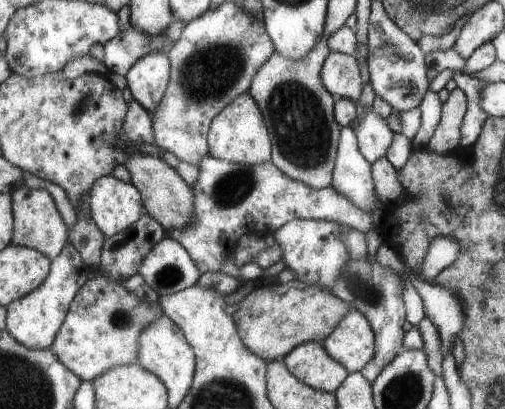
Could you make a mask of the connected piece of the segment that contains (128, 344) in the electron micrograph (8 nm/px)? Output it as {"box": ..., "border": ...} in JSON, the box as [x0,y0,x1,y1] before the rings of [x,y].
{"box":[52,275,165,381],"border":[[[101,275],[87,280],[75,295],[65,322],[58,331],[52,347],[55,356],[84,381],[93,380],[111,367],[137,363],[138,336],[149,323],[165,315],[159,304],[152,308],[141,302],[128,292],[123,283],[110,281]]]}

